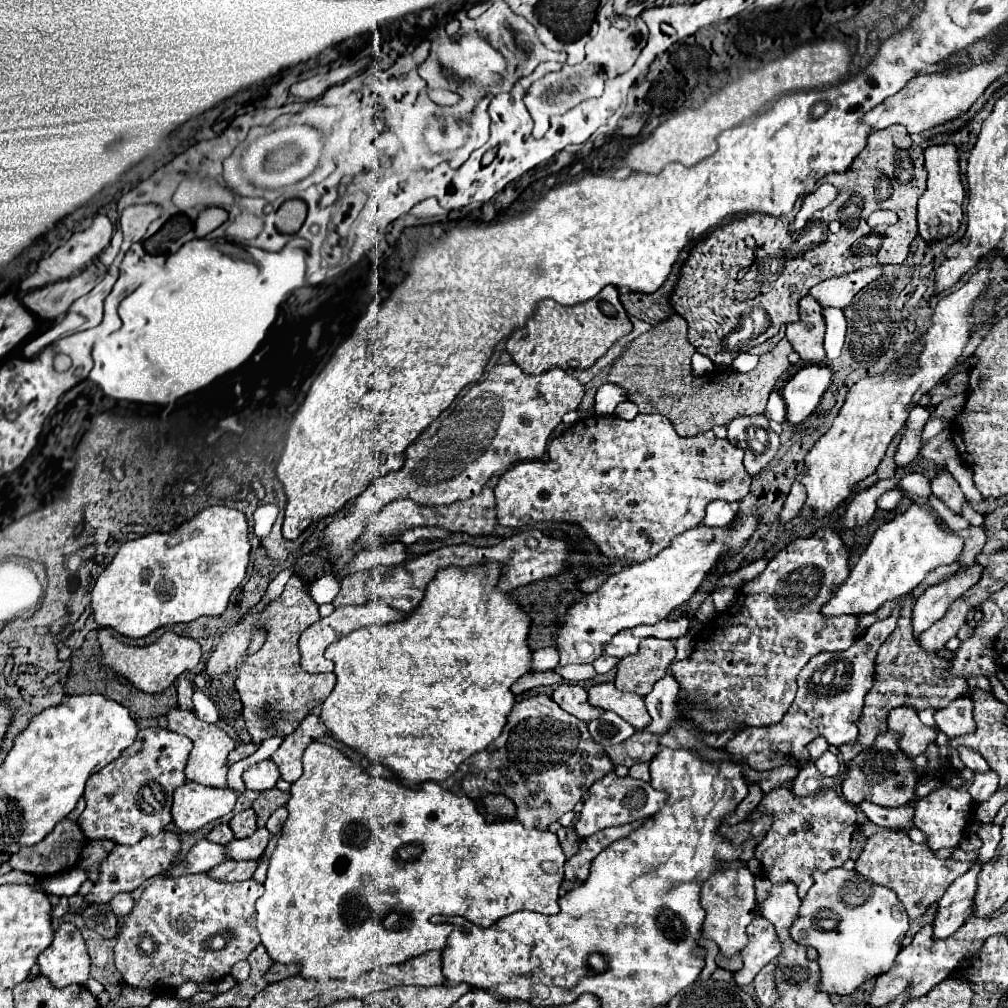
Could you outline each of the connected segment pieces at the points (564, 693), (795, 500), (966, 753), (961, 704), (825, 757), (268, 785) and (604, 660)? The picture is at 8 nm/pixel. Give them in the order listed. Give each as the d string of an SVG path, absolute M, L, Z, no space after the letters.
M561 684L557 686L557 690L551 696L565 712L573 714L575 718L583 720L583 722L591 722L595 718L599 718L603 714L603 710L597 710L595 706L589 704L587 700L587 692L581 686L573 686L573 684Z
M801 474L799 478L793 482L793 488L785 500L785 506L783 506L783 512L781 512L781 518L779 518L779 524L789 524L799 512L801 512L801 506L805 504L805 488L801 486Z
M957 746L957 752L959 752L961 762L963 762L967 768L971 768L973 772L987 772L987 770L989 770L987 760L985 760L979 752L975 752L973 748L969 748L969 746Z
M965 696L953 700L949 706L935 712L937 728L947 738L957 738L965 734L975 732L975 720L973 720L973 702Z
M831 752L821 754L821 756L815 760L815 766L817 766L817 770L819 770L823 776L831 776L831 778L835 778L835 776L839 774L839 770L841 770L841 764L839 764L837 756L831 754Z
M263 760L263 762L257 762L253 766L249 766L245 772L243 772L243 782L249 790L257 790L257 792L263 792L263 790L271 790L277 780L279 780L279 768L273 760Z
M603 654L601 658L597 658L597 662L593 662L593 668L595 668L599 674L607 674L611 668L615 668L615 666L617 666L617 662L619 662L617 658Z

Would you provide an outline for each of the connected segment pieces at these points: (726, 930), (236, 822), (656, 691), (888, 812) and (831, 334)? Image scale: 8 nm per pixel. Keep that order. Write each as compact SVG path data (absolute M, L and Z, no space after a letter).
M747 868L717 870L701 886L701 906L705 910L703 934L717 942L723 956L737 954L747 942L747 924L755 918L755 888L753 874Z
M243 810L239 814L235 814L229 822L231 830L235 832L235 838L247 838L251 836L255 830L257 830L257 824L255 824L255 812L253 810Z
M667 674L665 678L661 678L661 682L657 682L657 688L653 688L649 696L645 696L645 706L651 714L651 724L647 726L649 732L663 734L673 722L679 720L677 694L677 682L671 674Z
M863 802L859 806L865 816L881 826L881 828L893 828L893 830L909 830L913 828L913 814L915 814L915 808L909 804L909 806L903 806L903 808L883 808L883 806L873 806L871 802Z
M825 308L823 316L825 316L825 324L827 324L825 340L823 340L825 356L827 356L827 360L835 360L845 346L847 322L845 322L845 316L839 308Z

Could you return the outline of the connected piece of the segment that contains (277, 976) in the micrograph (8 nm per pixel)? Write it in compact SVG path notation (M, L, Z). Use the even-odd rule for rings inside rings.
M273 964L271 966L271 970L265 974L265 978L269 980L269 982L281 982L281 980L285 980L285 978L291 978L291 976L297 976L299 974L299 966L295 964Z

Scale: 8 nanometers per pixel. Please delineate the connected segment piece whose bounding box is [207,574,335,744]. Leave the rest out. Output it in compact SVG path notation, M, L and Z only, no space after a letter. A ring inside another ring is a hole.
M293 574L277 600L269 602L255 614L245 616L243 624L235 624L225 630L207 660L207 674L211 679L217 679L226 672L235 676L235 688L243 702L243 718L255 744L273 736L285 738L293 734L303 718L335 688L335 674L309 674L299 664L297 640L305 628L321 618L319 606L311 598L307 584L311 586L309 580ZM259 626L265 628L267 640L255 654L247 654L251 634Z

